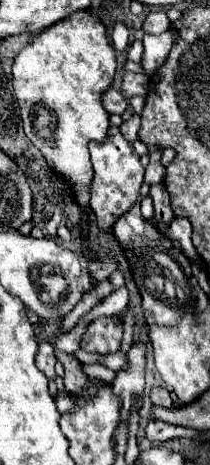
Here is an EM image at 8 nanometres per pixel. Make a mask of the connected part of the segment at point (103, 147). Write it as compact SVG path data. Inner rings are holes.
M110 127L106 141L92 141L88 147L94 169L94 179L90 183L90 211L96 215L96 223L100 229L109 229L140 201L144 167L140 165L140 157L134 151L132 143L122 137L118 127Z

